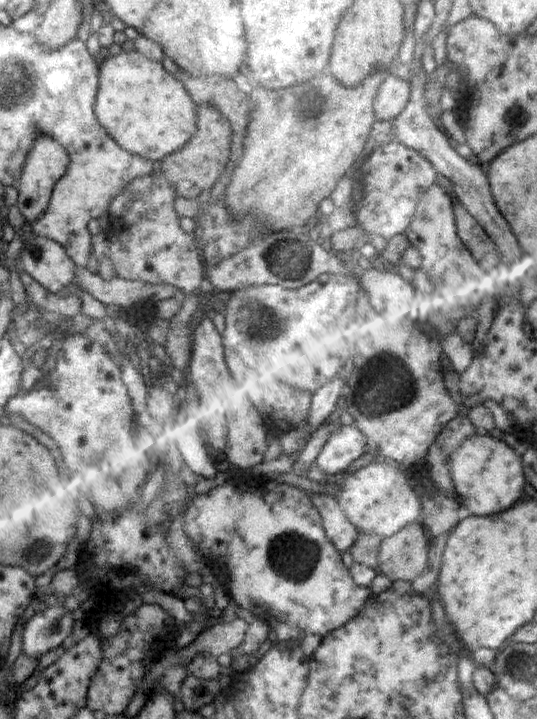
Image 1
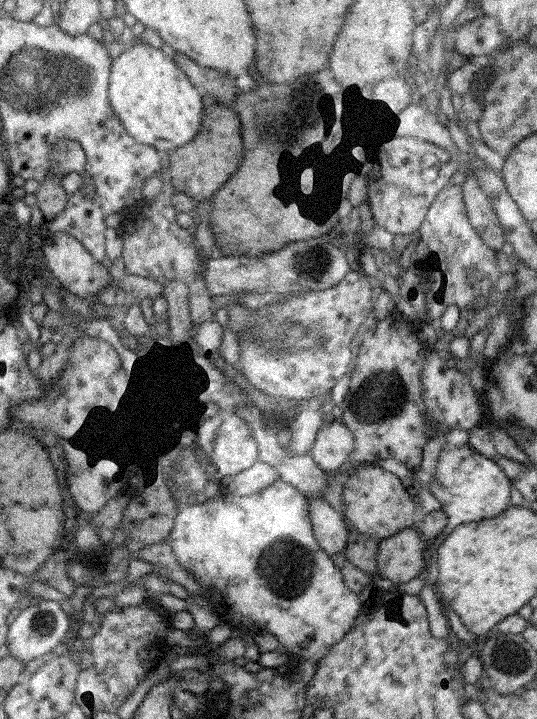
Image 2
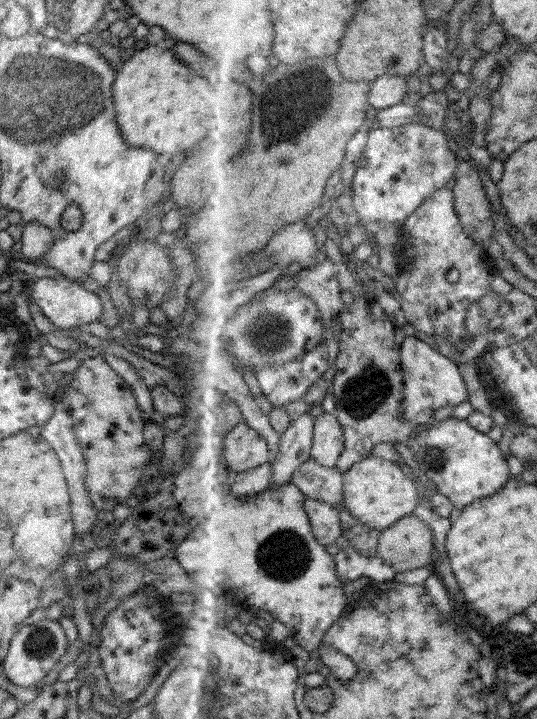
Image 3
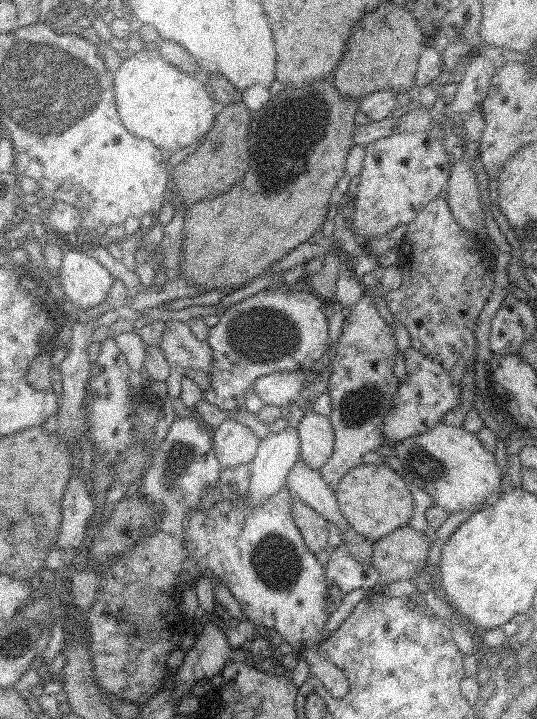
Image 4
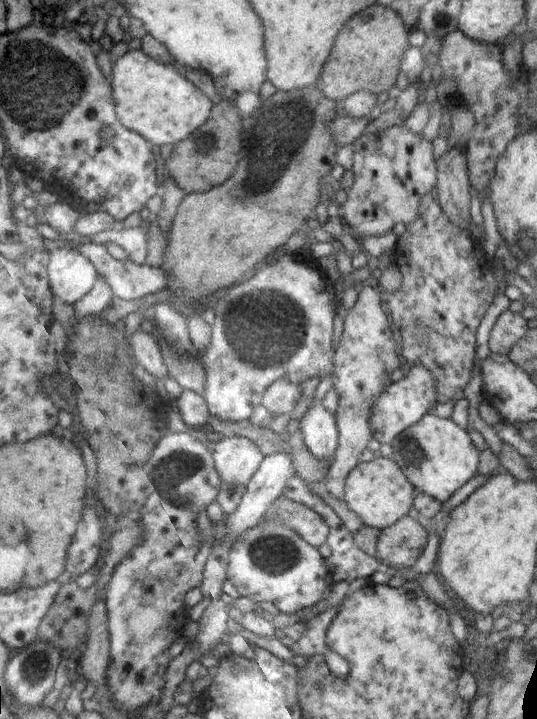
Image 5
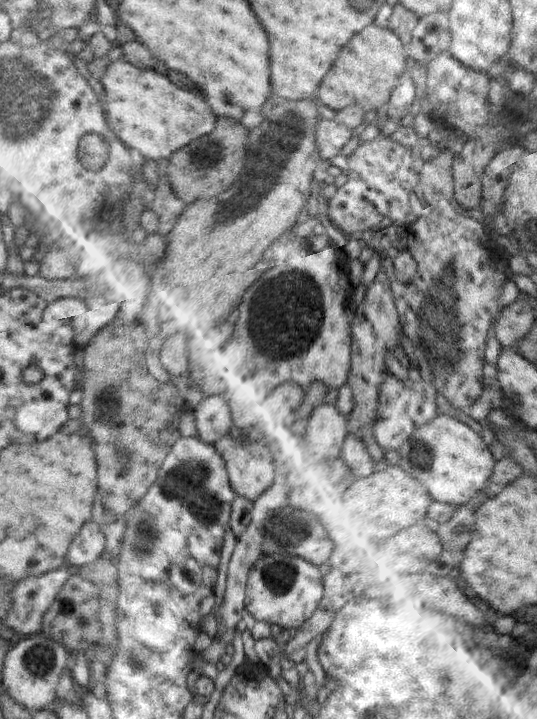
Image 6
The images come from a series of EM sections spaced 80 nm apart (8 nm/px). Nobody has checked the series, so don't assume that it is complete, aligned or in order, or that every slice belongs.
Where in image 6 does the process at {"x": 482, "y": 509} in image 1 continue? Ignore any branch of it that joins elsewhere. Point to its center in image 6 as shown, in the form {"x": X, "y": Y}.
{"x": 447, "y": 455}

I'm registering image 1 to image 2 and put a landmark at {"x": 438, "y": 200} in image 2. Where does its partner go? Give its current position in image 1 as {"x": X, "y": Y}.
{"x": 424, "y": 210}

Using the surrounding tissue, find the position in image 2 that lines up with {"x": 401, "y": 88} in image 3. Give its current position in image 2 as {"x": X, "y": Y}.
{"x": 395, "y": 99}

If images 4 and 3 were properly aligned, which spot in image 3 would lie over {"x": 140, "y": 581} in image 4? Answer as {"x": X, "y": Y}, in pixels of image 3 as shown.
{"x": 143, "y": 588}

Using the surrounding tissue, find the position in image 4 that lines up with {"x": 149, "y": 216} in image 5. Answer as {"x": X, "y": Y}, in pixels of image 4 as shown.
{"x": 157, "y": 230}

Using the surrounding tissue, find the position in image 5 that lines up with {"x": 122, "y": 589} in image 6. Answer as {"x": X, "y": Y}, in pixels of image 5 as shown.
{"x": 111, "y": 593}

